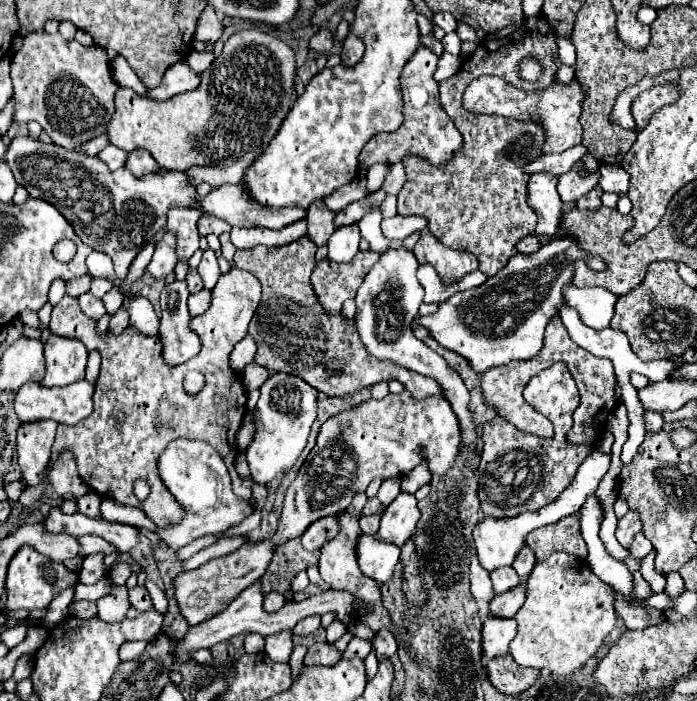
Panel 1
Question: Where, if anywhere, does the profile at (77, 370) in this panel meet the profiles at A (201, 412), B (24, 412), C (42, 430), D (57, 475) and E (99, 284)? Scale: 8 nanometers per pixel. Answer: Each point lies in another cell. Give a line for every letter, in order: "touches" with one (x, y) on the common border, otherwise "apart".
A: touches (72, 337)
B: touches (60, 386)
C: apart
D: apart
E: apart

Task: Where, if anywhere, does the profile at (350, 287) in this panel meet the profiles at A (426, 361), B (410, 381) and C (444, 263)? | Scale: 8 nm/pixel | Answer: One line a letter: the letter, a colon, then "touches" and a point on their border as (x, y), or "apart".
A: touches (365, 275)
B: touches (317, 295)
C: apart

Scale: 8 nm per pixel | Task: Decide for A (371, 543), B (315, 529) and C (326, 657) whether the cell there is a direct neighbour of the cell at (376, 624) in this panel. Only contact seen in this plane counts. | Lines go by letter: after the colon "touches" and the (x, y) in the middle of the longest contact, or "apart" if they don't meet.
A: touches (357, 563)
B: touches (332, 536)
C: apart

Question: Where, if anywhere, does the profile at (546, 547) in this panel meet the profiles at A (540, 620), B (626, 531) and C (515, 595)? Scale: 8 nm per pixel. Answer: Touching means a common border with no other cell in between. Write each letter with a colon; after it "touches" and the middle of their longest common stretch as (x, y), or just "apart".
A: touches (563, 551)
B: apart
C: apart

